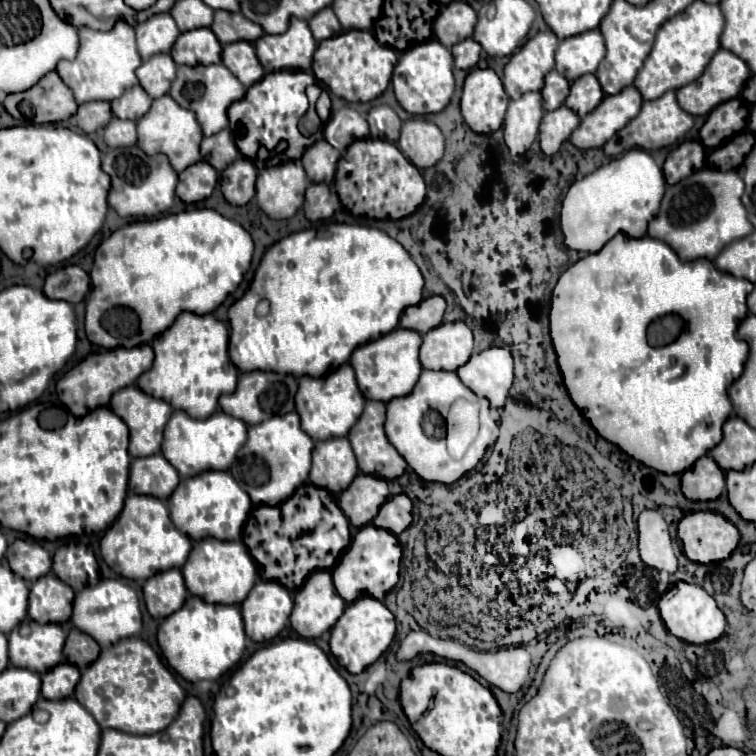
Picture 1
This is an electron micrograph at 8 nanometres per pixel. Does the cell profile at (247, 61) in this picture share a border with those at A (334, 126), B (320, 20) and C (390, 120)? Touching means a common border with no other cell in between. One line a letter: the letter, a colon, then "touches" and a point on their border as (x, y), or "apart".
A: apart
B: apart
C: apart

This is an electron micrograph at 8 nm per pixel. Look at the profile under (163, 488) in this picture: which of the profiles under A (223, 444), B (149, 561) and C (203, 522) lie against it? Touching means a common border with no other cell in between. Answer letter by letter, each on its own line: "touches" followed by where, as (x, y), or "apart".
A: touches (171, 464)
B: touches (148, 495)
C: touches (173, 490)

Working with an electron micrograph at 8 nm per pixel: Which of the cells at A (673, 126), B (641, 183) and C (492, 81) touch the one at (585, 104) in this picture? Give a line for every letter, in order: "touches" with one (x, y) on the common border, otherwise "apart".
A: apart
B: apart
C: apart

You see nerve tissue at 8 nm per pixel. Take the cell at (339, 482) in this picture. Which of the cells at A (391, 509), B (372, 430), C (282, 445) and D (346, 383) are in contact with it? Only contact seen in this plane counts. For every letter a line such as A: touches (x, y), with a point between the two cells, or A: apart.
A: apart
B: touches (353, 453)
C: touches (310, 462)
D: touches (330, 437)

